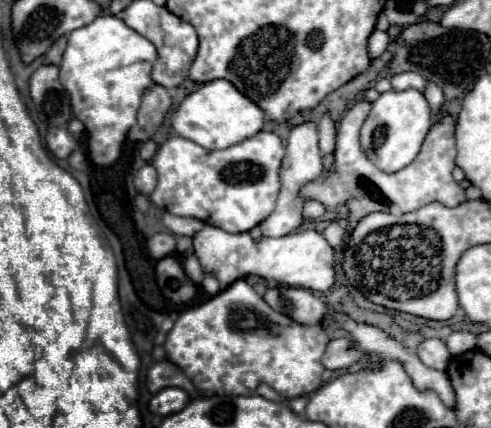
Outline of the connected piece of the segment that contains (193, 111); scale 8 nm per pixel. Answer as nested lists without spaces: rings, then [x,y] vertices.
[[[216,79],[204,83],[200,89],[186,95],[184,101],[172,113],[170,123],[176,135],[202,145],[204,149],[226,149],[256,135],[262,129],[264,119],[266,117],[262,115],[262,109],[250,99],[246,99],[232,83]]]

